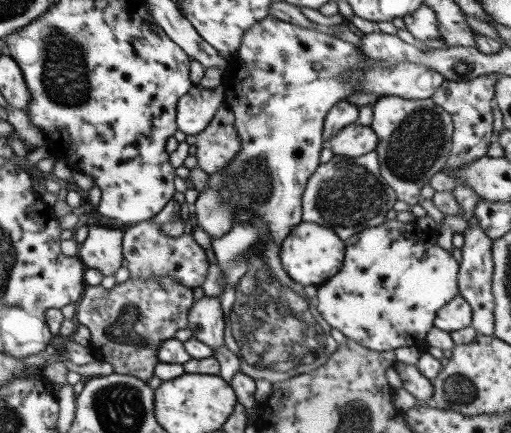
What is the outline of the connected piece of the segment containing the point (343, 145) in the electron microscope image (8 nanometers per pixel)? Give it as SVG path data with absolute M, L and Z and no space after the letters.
M353 123L340 129L326 144L334 154L356 158L375 151L379 144L377 135L371 127Z

